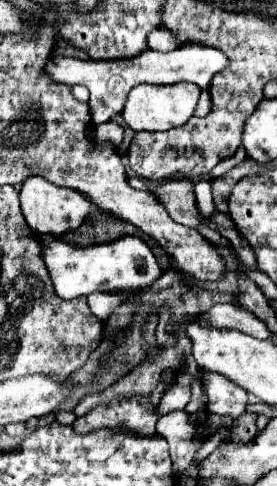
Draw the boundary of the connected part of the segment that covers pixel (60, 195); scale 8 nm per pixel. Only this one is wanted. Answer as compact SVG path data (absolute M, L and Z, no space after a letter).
M27 178L23 182L19 194L21 194L21 210L23 210L23 216L25 216L25 222L29 224L29 228L33 232L45 232L55 238L59 238L71 230L77 230L91 210L89 200L81 198L81 194L77 194L77 190L53 186L51 182L45 182L43 178Z

